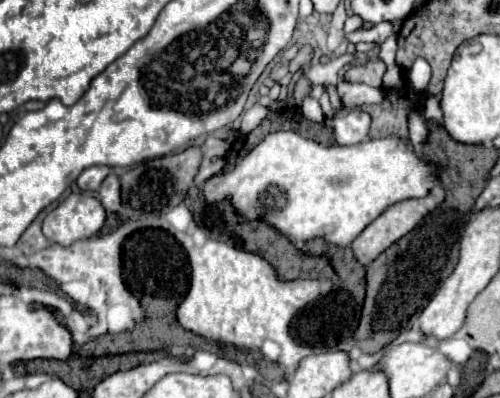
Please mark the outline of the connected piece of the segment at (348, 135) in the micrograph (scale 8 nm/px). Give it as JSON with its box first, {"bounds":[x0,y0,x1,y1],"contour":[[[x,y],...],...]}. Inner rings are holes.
{"bounds":[330,110,370,146],"contour":[[[352,110],[344,116],[334,116],[330,122],[334,142],[338,146],[350,146],[362,142],[368,136],[368,126],[370,126],[370,116],[362,110]]]}

